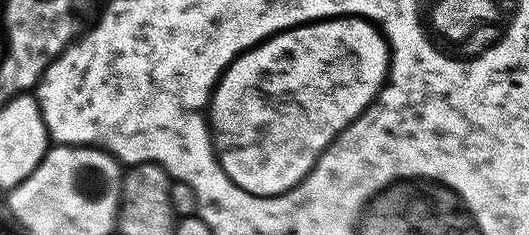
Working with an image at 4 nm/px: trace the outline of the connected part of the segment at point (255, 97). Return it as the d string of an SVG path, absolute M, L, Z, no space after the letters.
M326 17L323 21L311 21L308 25L296 25L294 29L281 29L274 37L266 39L262 45L249 49L246 53L238 55L234 61L226 64L222 74L217 78L216 86L210 96L207 106L207 120L213 138L213 147L217 155L217 162L230 175L237 173L269 173L270 194L286 193L293 188L295 181L293 172L297 169L298 178L306 177L312 166L316 165L325 152L325 148L337 137L342 136L345 128L361 113L369 108L371 102L381 92L381 86L385 84L389 76L389 43L385 40L385 34L371 21L363 17Z

